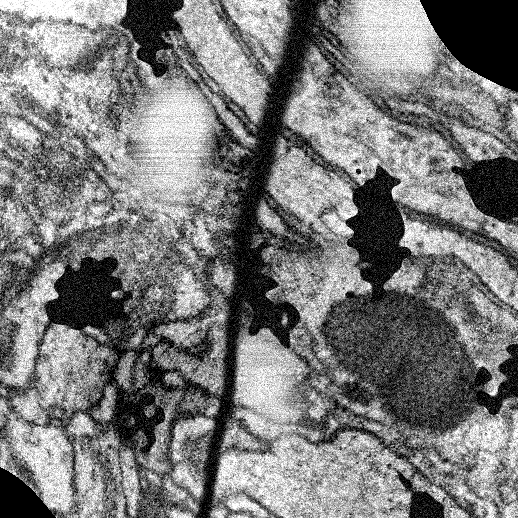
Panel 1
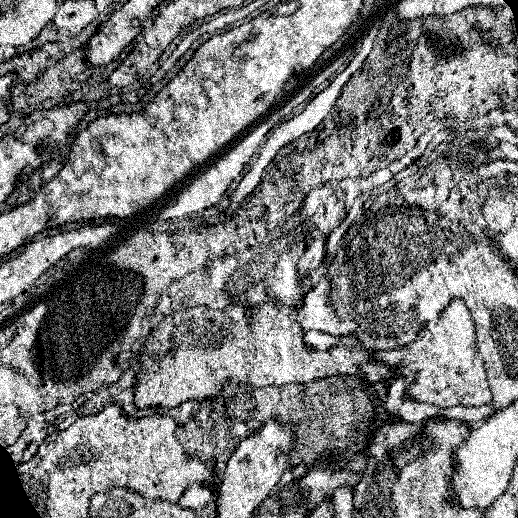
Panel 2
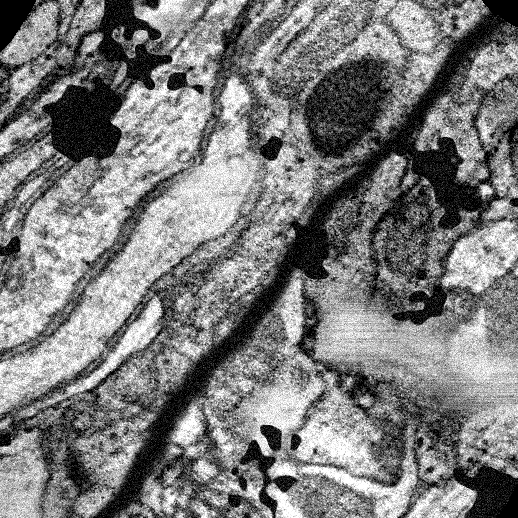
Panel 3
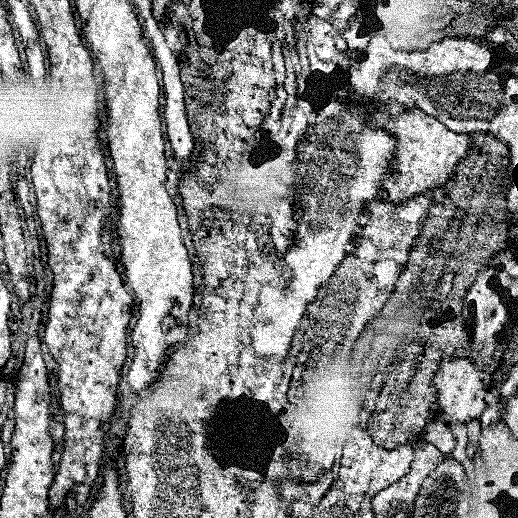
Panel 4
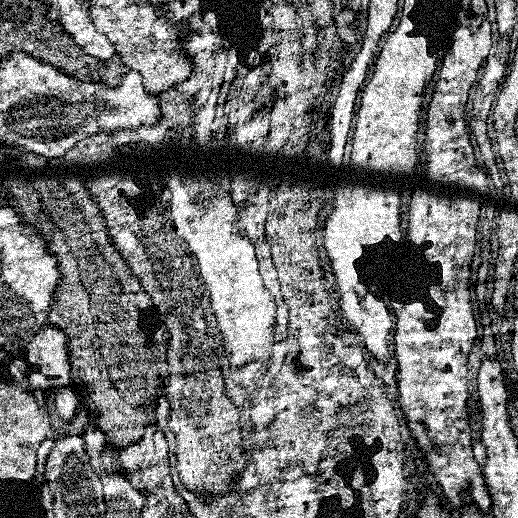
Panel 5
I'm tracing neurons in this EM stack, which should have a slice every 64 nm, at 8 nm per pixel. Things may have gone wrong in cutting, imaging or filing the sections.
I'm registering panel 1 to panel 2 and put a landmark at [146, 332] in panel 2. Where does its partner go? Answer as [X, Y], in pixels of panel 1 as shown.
[329, 370]

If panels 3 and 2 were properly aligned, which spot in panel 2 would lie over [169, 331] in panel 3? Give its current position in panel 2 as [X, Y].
[313, 139]

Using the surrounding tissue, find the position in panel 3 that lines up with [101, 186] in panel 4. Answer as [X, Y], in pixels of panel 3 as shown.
[96, 238]

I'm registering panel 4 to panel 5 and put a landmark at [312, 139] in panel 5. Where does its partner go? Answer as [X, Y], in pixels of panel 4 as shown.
[198, 104]

